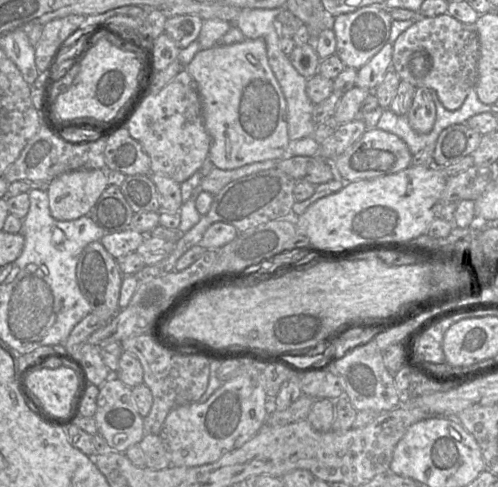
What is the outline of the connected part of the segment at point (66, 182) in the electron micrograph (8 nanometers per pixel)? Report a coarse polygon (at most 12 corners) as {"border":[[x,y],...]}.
{"border":[[107,168],[55,177],[52,217],[87,215],[107,186]]}

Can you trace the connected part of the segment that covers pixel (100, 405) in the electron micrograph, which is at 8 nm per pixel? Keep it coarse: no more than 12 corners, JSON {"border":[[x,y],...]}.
{"border":[[116,376],[98,387],[93,416],[110,448],[145,435],[131,388]]}

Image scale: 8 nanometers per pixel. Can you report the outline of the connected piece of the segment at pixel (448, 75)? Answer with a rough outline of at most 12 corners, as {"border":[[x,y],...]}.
{"border":[[423,17],[393,43],[400,80],[457,110],[477,80],[475,23]]}

